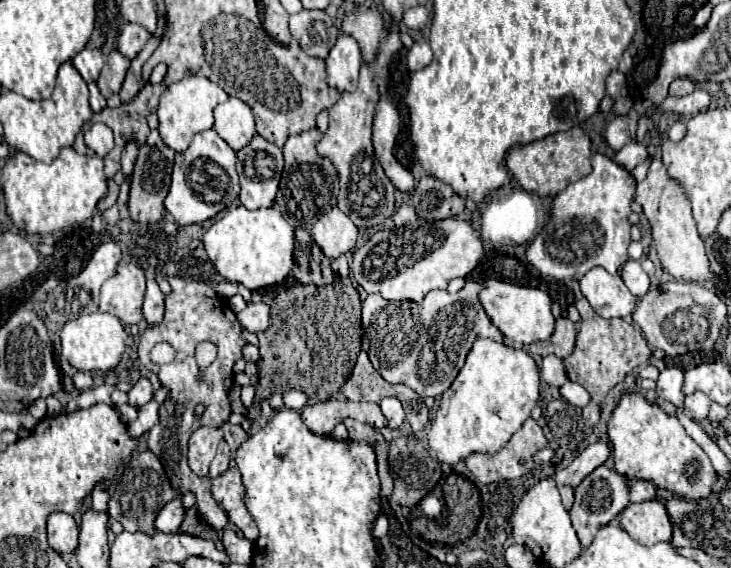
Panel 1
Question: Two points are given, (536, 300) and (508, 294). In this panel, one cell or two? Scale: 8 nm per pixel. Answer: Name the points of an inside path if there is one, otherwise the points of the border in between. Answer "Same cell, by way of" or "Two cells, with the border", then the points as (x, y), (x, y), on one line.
Same cell, by way of (522, 298)

